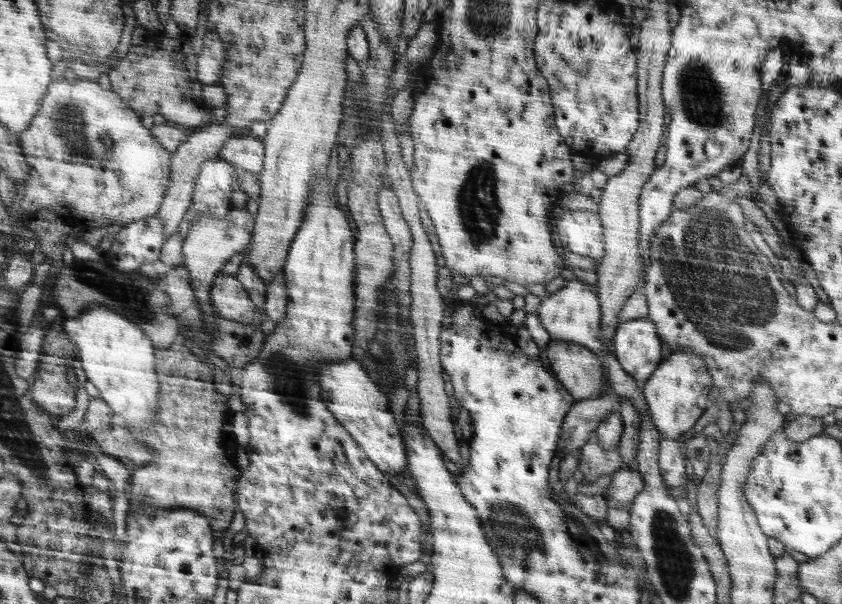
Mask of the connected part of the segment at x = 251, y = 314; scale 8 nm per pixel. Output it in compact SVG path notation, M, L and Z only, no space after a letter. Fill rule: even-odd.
M218 275L213 288L213 304L220 316L243 325L260 327L263 318L245 285L236 275Z

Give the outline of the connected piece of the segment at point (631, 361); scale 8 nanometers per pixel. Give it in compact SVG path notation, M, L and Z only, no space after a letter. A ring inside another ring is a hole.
M630 319L617 325L613 352L634 380L641 384L662 362L662 345L650 319Z

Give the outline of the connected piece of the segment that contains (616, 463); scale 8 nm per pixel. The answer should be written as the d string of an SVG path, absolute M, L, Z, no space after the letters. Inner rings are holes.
M594 432L589 434L586 440L587 444L582 447L582 455L578 456L579 463L577 468L583 474L583 478L589 482L594 482L604 474L612 475L625 467L621 455L616 449L606 450L598 444L597 434Z

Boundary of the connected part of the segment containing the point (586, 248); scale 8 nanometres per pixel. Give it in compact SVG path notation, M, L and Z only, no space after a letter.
M566 211L556 221L562 248L595 260L595 270L605 252L605 228L599 214L585 211Z

